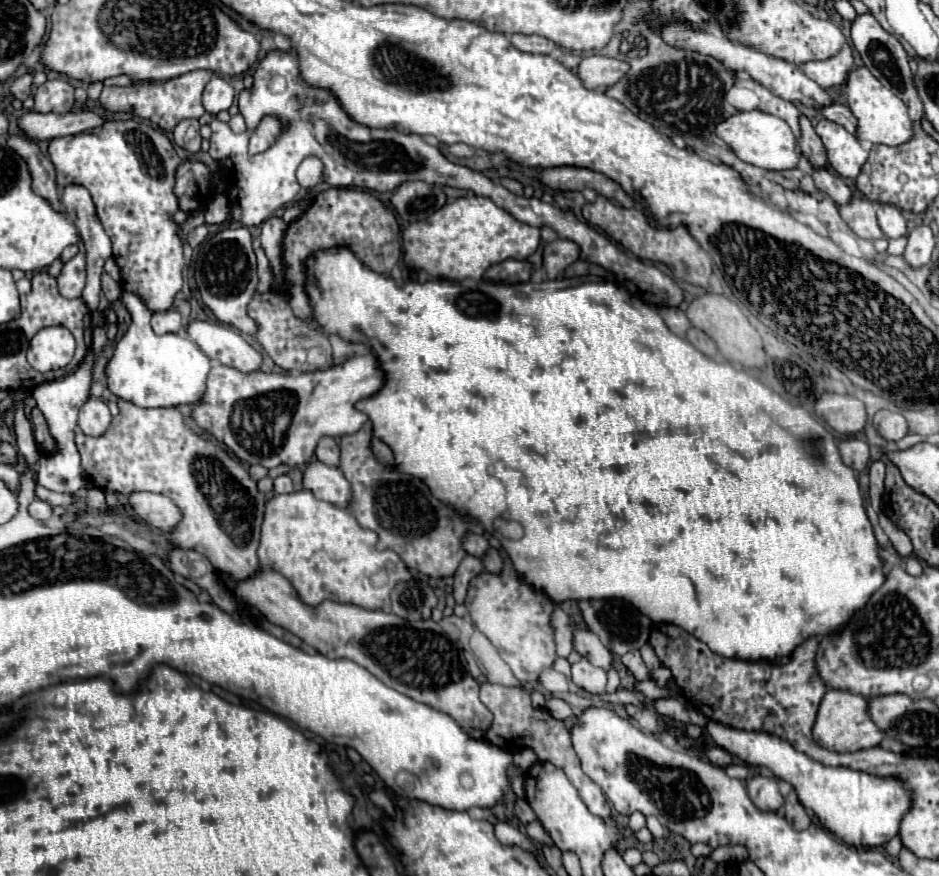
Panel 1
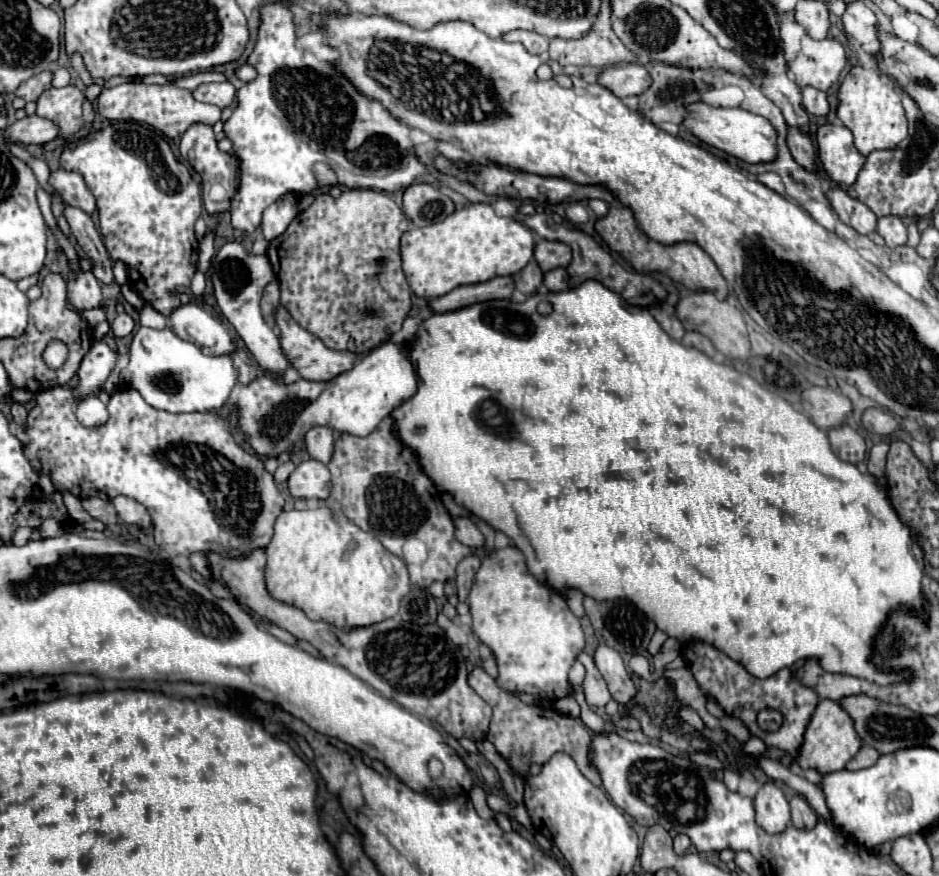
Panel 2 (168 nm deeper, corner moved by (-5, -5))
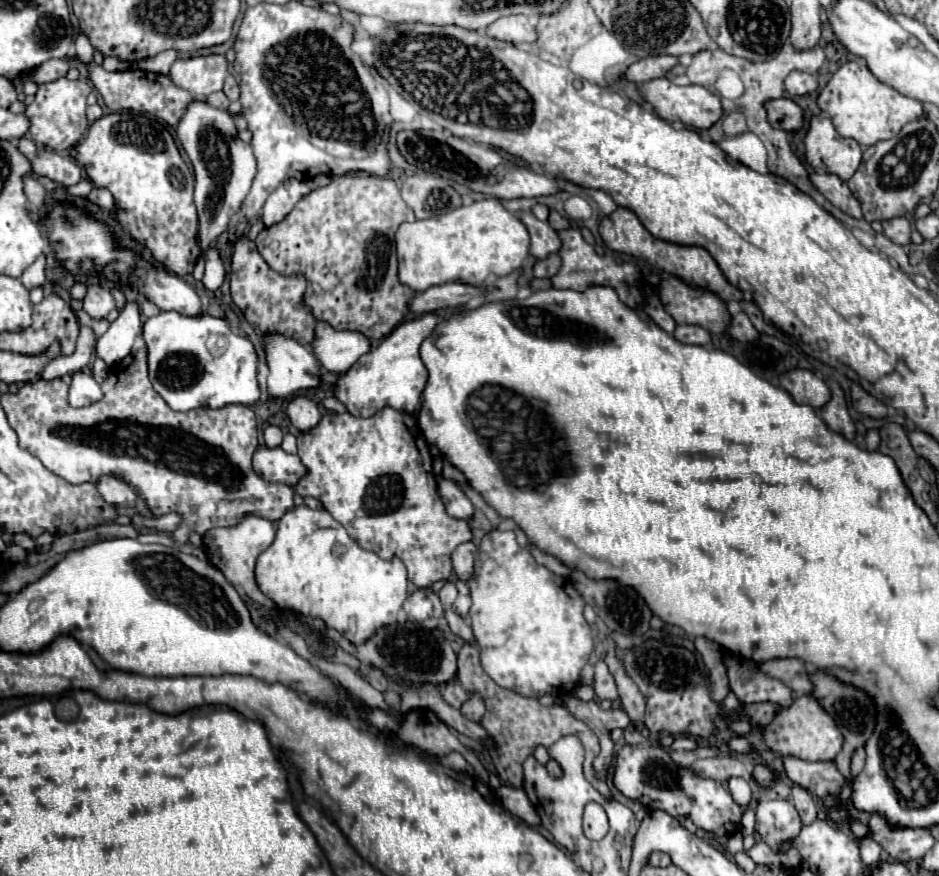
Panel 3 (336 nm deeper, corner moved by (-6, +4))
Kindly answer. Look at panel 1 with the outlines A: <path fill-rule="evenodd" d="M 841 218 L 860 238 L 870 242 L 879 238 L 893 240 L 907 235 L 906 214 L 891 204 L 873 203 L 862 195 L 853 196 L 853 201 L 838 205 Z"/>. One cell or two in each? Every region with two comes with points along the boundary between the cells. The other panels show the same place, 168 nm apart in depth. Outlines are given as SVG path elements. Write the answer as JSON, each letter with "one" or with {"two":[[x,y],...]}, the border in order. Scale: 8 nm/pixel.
{"A":{"two":[[875,203],[875,219],[884,236]]}}

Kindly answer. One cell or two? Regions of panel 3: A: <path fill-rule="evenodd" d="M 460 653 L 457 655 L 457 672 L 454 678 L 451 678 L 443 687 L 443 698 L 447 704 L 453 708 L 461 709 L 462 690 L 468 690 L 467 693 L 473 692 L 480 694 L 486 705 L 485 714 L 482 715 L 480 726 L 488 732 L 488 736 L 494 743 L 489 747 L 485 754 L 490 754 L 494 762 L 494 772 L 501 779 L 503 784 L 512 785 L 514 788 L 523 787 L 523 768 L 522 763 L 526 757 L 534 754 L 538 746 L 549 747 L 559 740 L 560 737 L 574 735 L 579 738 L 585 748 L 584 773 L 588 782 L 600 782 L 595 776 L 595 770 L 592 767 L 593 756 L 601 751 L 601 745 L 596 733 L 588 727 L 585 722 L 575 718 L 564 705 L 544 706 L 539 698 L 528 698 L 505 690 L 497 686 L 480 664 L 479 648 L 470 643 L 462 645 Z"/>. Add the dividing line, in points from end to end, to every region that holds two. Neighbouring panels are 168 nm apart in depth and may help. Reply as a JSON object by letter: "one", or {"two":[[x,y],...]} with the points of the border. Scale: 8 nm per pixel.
{"A":"one"}

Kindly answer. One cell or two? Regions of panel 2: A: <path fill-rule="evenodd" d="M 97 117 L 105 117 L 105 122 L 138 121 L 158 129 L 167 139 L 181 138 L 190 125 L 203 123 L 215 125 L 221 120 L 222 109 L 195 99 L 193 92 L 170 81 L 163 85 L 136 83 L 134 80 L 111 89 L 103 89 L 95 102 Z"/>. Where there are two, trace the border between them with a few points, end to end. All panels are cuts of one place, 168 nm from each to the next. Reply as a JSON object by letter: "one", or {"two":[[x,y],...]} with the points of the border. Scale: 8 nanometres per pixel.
{"A":"one"}

